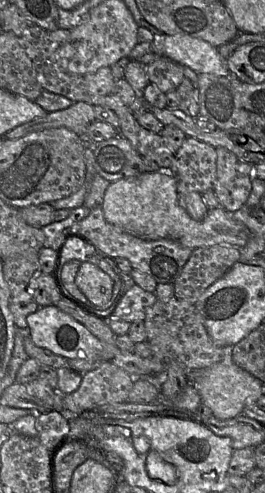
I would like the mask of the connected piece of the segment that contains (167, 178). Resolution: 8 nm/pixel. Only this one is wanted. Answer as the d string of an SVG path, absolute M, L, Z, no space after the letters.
M168 171L142 173L110 183L102 204L105 219L121 230L146 240L170 239L183 246L197 249L214 245L246 245L249 232L222 207L209 210L201 220L194 220L182 206L177 183Z

